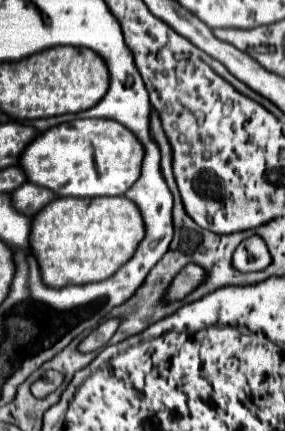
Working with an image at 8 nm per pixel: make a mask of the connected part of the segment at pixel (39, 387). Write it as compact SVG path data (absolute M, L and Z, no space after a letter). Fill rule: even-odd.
M37 380L37 382L31 386L31 390L33 390L33 394L41 394L41 398L45 398L47 394L55 392L57 386L55 386L53 382L49 382L49 380Z

